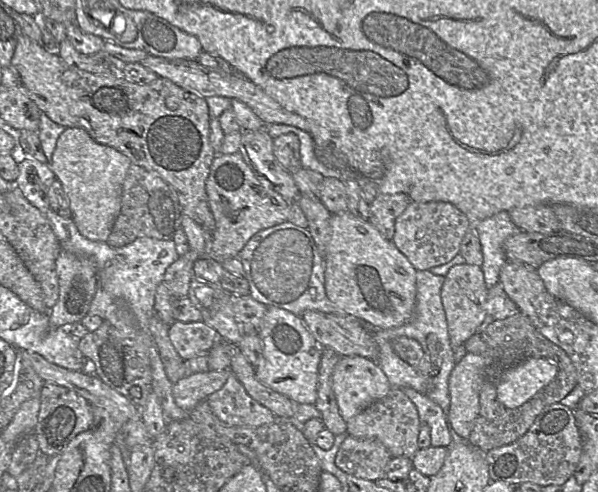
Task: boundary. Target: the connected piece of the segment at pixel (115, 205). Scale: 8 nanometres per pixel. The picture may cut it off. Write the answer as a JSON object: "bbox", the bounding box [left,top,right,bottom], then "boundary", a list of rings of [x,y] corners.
{"bbox":[47,127,131,242],"boundary":[[[67,127],[57,139],[52,159],[47,164],[69,199],[71,219],[81,235],[89,240],[107,242],[120,211],[122,184],[131,160],[115,148],[98,143],[84,129]]]}

